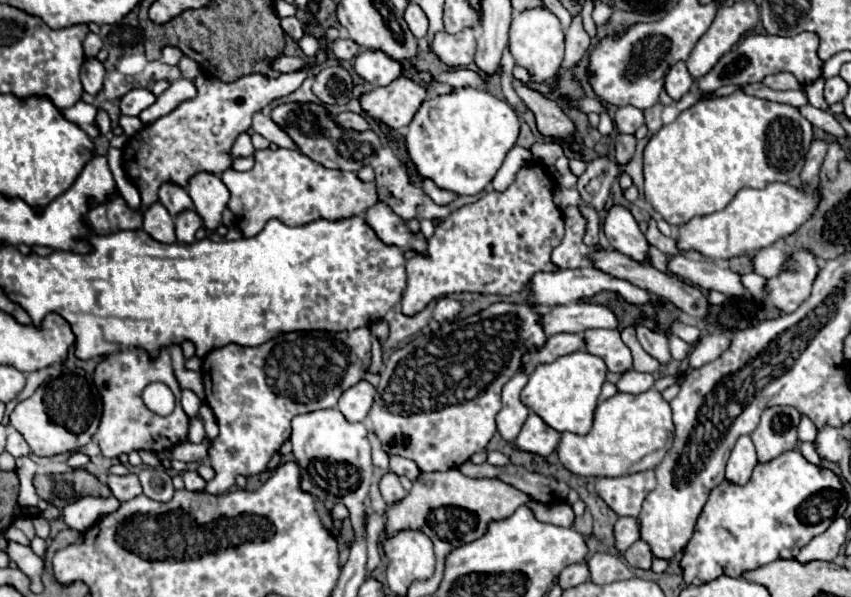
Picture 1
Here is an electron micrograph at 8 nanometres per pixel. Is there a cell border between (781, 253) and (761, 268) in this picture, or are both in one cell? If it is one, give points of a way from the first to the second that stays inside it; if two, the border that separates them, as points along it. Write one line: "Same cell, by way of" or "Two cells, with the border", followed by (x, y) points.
Same cell, by way of (771, 259)

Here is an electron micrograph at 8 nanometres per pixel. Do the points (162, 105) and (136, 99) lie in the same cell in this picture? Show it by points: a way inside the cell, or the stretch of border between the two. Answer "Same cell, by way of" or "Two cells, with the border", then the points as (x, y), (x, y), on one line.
Two cells, with the border (139, 117), (139, 114), (143, 110), (146, 110), (149, 106), (151, 106), (151, 104), (153, 104), (153, 102), (155, 102), (156, 97)

